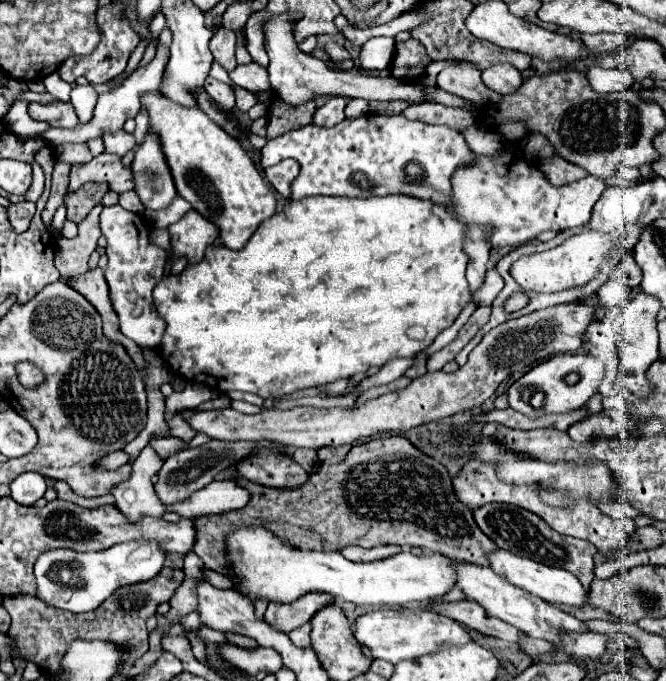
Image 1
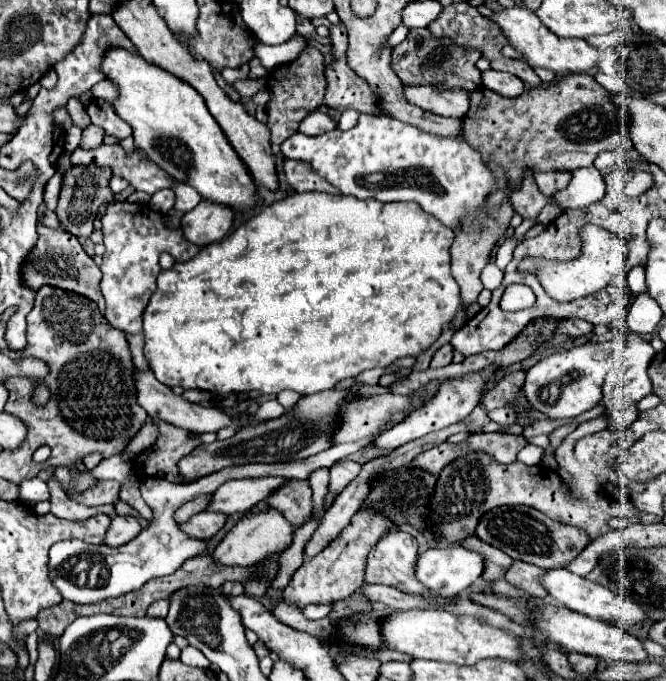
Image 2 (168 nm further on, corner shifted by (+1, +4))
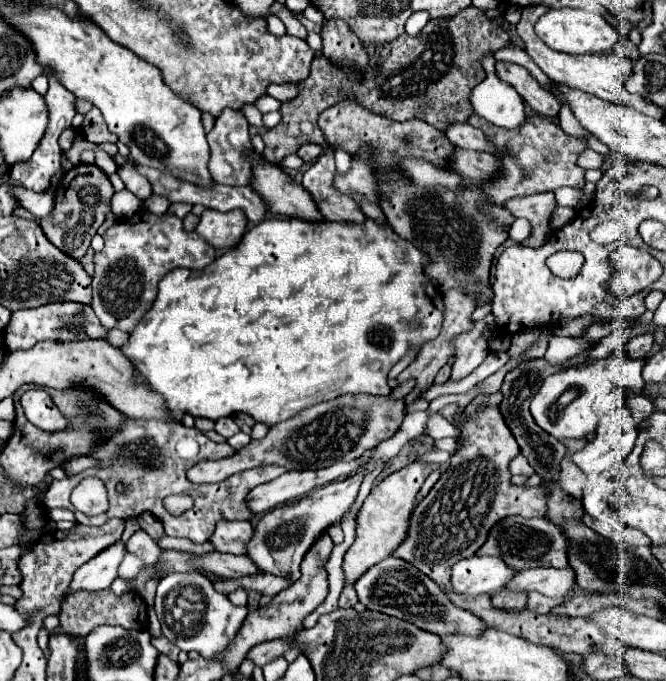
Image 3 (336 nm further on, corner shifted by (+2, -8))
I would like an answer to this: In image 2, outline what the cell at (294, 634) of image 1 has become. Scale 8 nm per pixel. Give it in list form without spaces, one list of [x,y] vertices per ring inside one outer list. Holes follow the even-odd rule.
[[[312,604],[312,606],[306,606],[302,612],[304,612],[304,616],[306,616],[308,620],[318,620],[318,618],[322,618],[322,616],[328,616],[330,608],[332,608],[332,606],[328,606],[328,604]]]

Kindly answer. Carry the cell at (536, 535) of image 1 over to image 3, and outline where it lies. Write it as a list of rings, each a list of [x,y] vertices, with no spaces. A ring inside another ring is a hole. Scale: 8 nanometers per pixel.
[[[507,516],[501,524],[495,524],[489,532],[487,542],[477,550],[479,556],[499,556],[511,568],[525,570],[537,566],[553,566],[553,568],[567,568],[567,538],[563,532],[551,524],[549,520],[539,518],[521,518],[521,516]]]

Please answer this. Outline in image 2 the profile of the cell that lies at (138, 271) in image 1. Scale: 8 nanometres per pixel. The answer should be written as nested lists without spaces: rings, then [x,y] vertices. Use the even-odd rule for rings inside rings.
[[[116,202],[100,218],[104,232],[104,262],[102,262],[102,294],[106,300],[104,318],[124,334],[142,334],[142,314],[156,290],[156,276],[162,270],[158,264],[160,252],[168,252],[176,262],[186,262],[200,246],[190,244],[180,230],[166,228],[162,214],[150,210],[148,206]]]

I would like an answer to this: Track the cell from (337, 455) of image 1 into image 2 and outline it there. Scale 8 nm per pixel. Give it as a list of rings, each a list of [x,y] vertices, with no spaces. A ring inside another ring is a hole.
[[[340,460],[330,468],[330,492],[324,500],[324,508],[328,510],[332,506],[334,496],[338,496],[348,484],[350,480],[354,480],[360,472],[360,464],[352,462],[352,460]]]

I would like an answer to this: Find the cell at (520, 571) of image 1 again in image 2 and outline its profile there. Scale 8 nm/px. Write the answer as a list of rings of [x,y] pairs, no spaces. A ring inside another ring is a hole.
[[[552,568],[552,570],[544,570],[540,576],[538,576],[538,582],[542,584],[542,588],[548,592],[548,598],[556,604],[564,604],[564,608],[572,610],[572,612],[580,612],[580,614],[586,614],[590,618],[598,618],[598,620],[612,620],[612,622],[618,622],[622,626],[630,626],[630,624],[638,624],[638,622],[644,622],[646,616],[644,616],[644,610],[634,604],[632,600],[628,600],[628,596],[616,596],[614,592],[610,592],[608,588],[602,588],[600,584],[596,582],[590,582],[582,576],[576,576],[572,574],[570,570],[566,568]]]

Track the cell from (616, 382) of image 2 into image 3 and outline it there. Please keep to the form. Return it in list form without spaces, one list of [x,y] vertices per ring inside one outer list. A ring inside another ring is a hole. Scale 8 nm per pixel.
[[[623,400],[613,412],[605,414],[603,418],[599,418],[595,440],[587,442],[581,450],[577,450],[571,456],[571,460],[585,474],[601,474],[601,472],[605,472],[609,468],[615,468],[615,466],[623,464],[629,458],[629,454],[631,454],[631,450],[635,446],[635,438],[637,438],[635,420],[633,420],[631,412],[629,412],[629,408],[625,406],[625,400]]]

